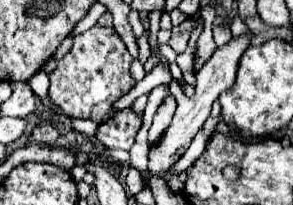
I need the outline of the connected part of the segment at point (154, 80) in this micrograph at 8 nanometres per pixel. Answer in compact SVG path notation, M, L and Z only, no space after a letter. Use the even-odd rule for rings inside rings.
M156 64L126 96L122 96L116 104L114 104L114 110L122 110L122 108L126 108L126 106L130 106L138 96L142 96L142 94L148 94L152 88L156 88L156 86L160 86L160 84L164 84L164 86L168 86L170 84L170 80L172 80L172 76L170 76L170 72L162 66L162 64Z

